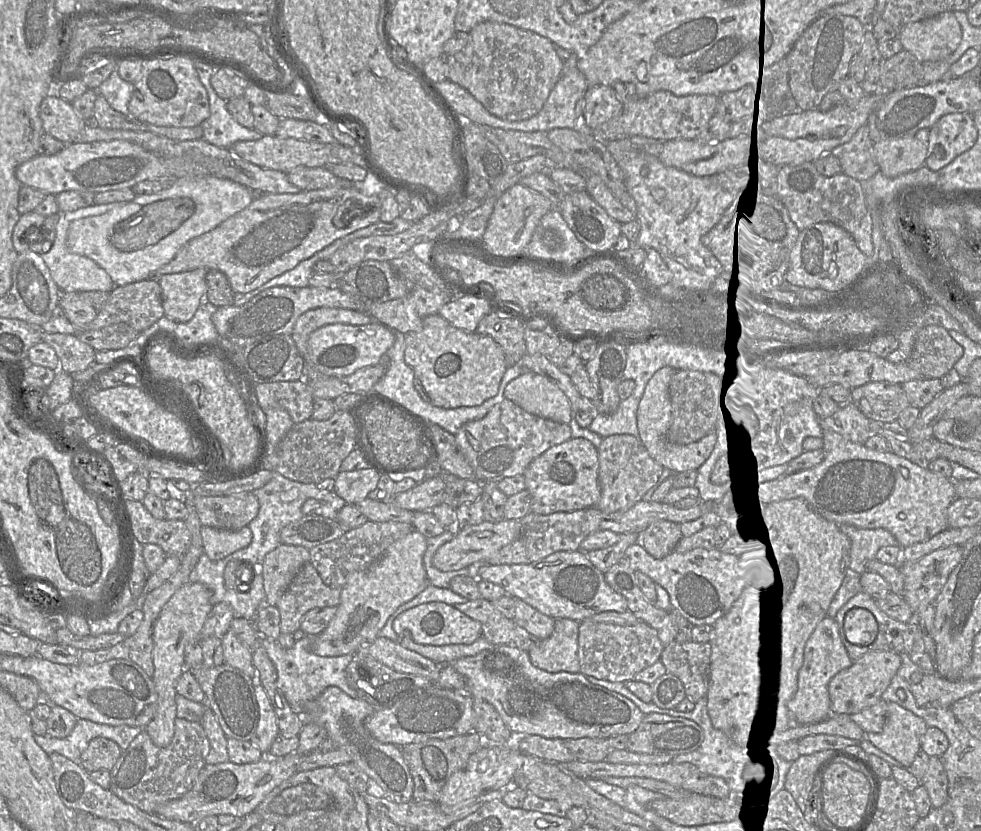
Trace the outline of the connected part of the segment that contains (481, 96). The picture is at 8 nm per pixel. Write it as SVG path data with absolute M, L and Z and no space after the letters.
M493 21L479 23L469 33L470 41L465 48L445 56L449 80L466 89L487 111L499 118L520 121L536 115L562 75L564 62L557 55L554 44L535 32Z

